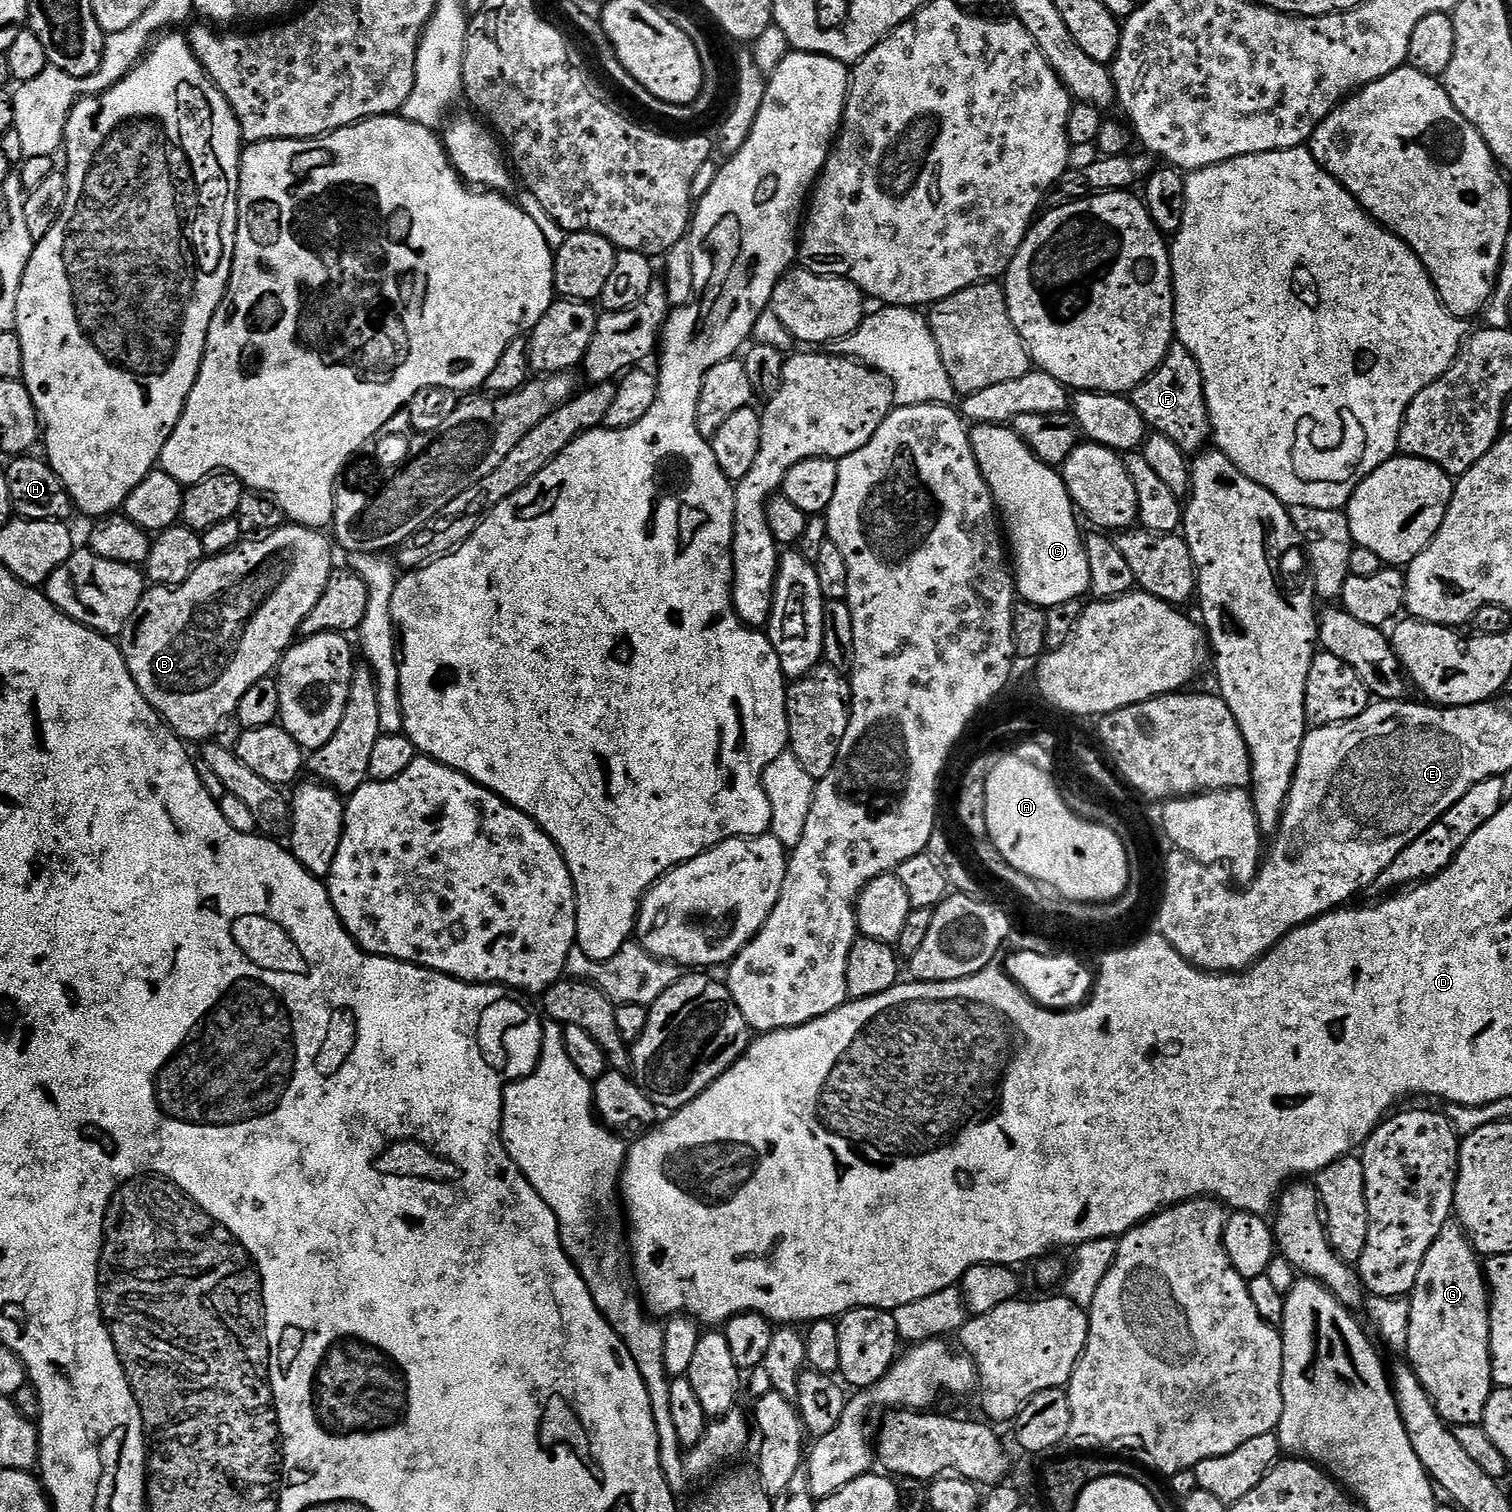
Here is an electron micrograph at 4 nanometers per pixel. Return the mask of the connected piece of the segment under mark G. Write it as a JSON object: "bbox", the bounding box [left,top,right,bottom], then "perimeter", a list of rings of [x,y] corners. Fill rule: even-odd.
{"bbox":[1406,1218,1494,1426],"perimeter":[[[1450,1218],[1442,1226],[1438,1238],[1434,1238],[1434,1246],[1426,1250],[1426,1258],[1422,1258],[1422,1270],[1418,1270],[1418,1282],[1414,1282],[1414,1290],[1410,1293],[1409,1344],[1406,1351],[1407,1363],[1430,1394],[1440,1417],[1449,1426],[1484,1423],[1486,1402],[1494,1387],[1489,1303],[1490,1293],[1481,1257],[1468,1241],[1460,1221]]]}

